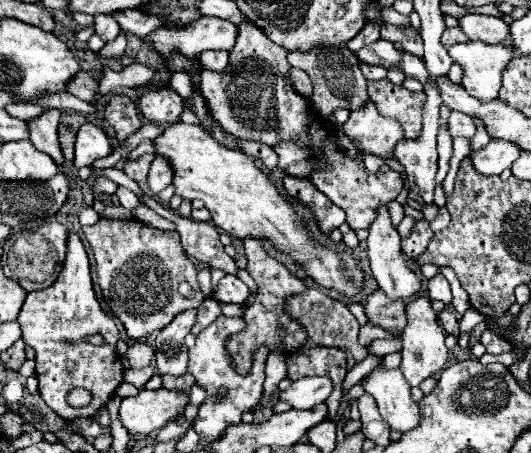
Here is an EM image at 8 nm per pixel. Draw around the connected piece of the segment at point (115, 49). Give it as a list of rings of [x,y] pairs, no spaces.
[[[121,32],[113,42],[107,42],[103,48],[101,48],[101,56],[109,56],[109,58],[119,58],[119,56],[123,56],[123,52],[125,52],[125,46],[127,46],[127,42],[125,42],[125,32]]]

